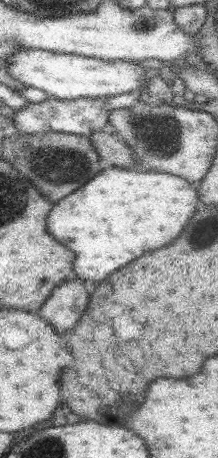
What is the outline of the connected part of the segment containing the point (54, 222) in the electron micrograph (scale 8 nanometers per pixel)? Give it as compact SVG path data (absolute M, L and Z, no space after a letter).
M112 167L101 170L82 187L57 200L46 217L46 230L72 252L74 262L71 277L50 292L38 316L50 322L58 334L70 330L88 304L86 292L92 292L94 284L112 270L174 240L192 216L196 196L195 186L179 176Z

